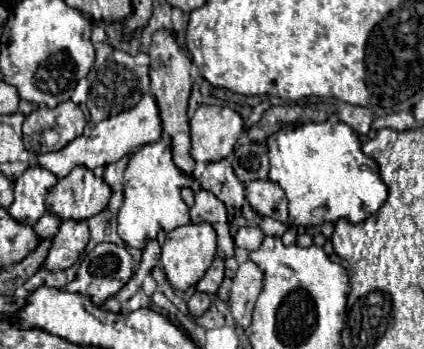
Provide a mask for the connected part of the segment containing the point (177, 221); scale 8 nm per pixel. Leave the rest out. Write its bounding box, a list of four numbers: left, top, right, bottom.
[118,137,196,249]

